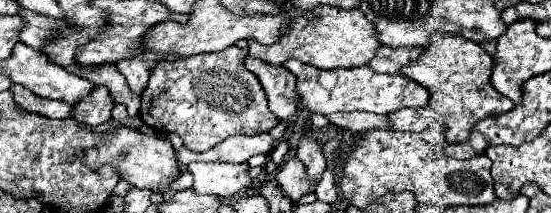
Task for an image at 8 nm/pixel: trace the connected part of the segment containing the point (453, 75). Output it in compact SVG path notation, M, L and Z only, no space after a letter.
M442 32L430 34L430 44L424 48L420 58L400 68L400 74L404 74L414 82L420 82L420 86L428 90L430 94L428 106L402 108L388 114L392 130L422 132L432 122L442 122L446 126L448 142L464 142L470 130L476 126L476 122L480 122L486 116L508 112L516 106L514 102L510 102L510 98L498 94L498 90L494 90L494 86L490 84L492 66L494 66L492 56L486 54L480 48L480 44L458 34L442 34Z

